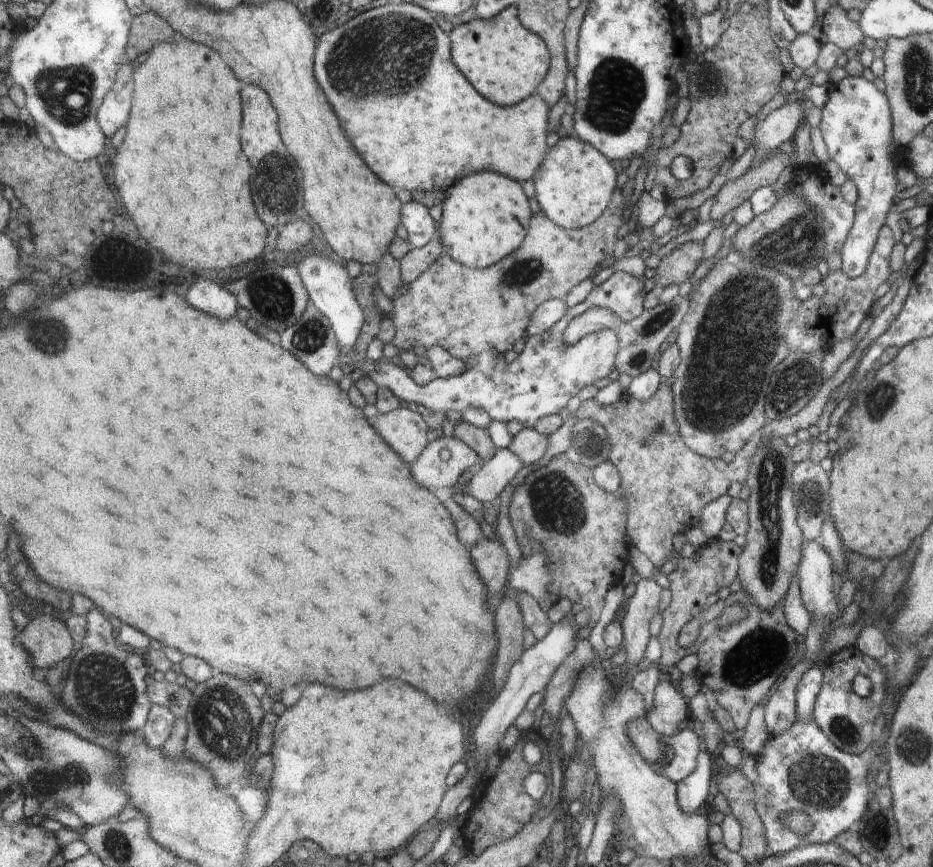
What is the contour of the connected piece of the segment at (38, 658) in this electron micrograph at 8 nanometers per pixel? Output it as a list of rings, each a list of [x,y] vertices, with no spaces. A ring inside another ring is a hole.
[[[49,609],[32,619],[27,626],[28,628],[24,627],[20,632],[18,640],[32,652],[36,665],[43,672],[76,653],[75,638],[67,622],[52,616]]]

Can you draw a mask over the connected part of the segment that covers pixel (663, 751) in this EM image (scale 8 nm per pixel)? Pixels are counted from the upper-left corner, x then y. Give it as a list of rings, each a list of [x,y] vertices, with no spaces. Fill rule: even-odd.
[[[647,717],[632,720],[628,724],[628,738],[632,738],[636,750],[654,768],[666,766],[670,762],[670,748],[668,744],[664,742],[663,736],[652,728]]]

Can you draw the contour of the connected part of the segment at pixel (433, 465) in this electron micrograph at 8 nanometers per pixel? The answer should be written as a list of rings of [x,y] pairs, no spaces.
[[[443,435],[431,442],[423,453],[420,454],[418,460],[411,463],[412,476],[416,482],[420,482],[420,486],[424,486],[426,490],[436,490],[436,488],[444,488],[444,486],[457,486],[460,475],[466,470],[477,469],[482,465],[480,456],[465,442],[456,439],[454,436],[446,437]]]

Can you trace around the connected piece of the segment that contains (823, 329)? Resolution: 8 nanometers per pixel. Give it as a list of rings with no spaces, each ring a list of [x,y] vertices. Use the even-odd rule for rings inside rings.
[[[882,226],[864,274],[850,278],[841,268],[829,270],[821,280],[826,288],[825,294],[812,295],[807,300],[802,300],[802,304],[796,308],[795,318],[792,318],[791,326],[788,326],[788,346],[792,350],[804,350],[808,354],[820,350],[822,356],[826,356],[838,342],[844,342],[848,338],[854,338],[855,342],[860,326],[864,326],[864,322],[873,317],[872,310],[876,310],[876,301],[880,299],[876,298],[876,290],[884,282],[892,283],[896,276],[892,271],[892,254],[896,254],[896,243],[900,241],[894,238],[894,232],[889,226]]]

